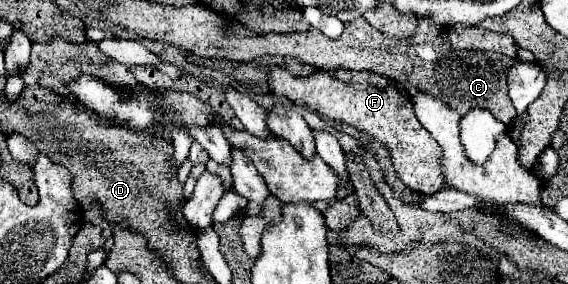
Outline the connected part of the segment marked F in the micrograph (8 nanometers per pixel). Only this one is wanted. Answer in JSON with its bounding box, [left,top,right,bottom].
[269,66,443,194]

